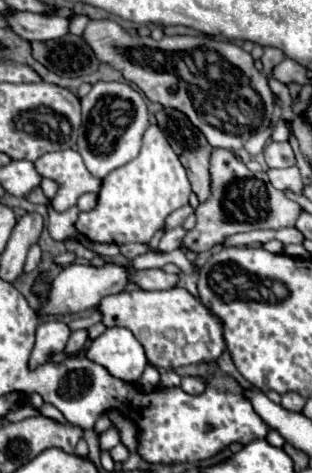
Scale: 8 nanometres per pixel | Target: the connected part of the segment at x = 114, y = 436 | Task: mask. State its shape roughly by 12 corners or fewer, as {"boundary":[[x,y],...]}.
{"boundary":[[110,426],[100,436],[100,448],[110,450],[120,442],[120,430]]}

